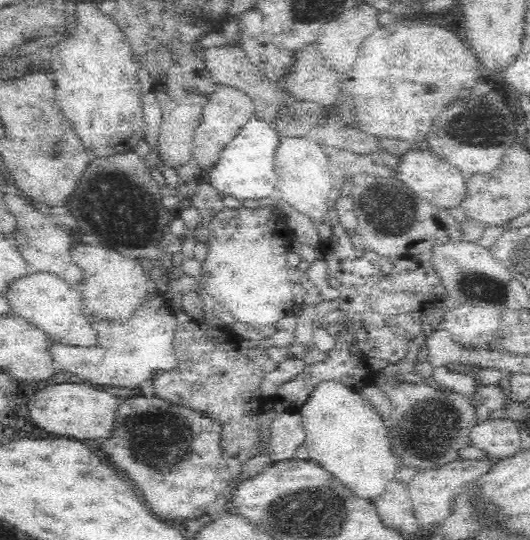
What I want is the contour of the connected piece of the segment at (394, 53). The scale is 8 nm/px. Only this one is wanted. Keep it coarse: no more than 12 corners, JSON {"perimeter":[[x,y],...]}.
{"perimeter":[[396,21],[339,78],[358,131],[426,147],[476,85],[456,31]]}

